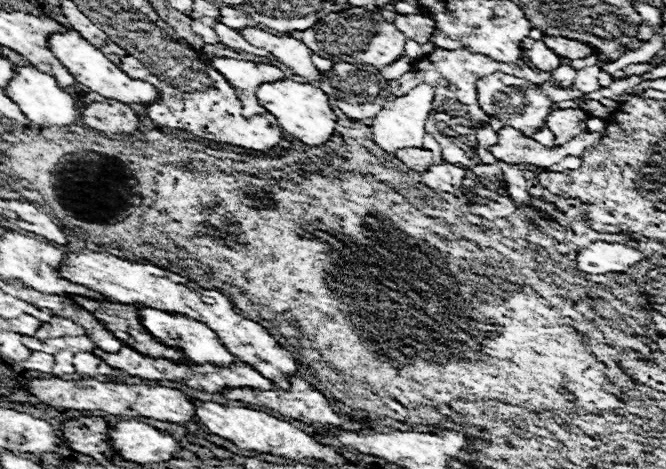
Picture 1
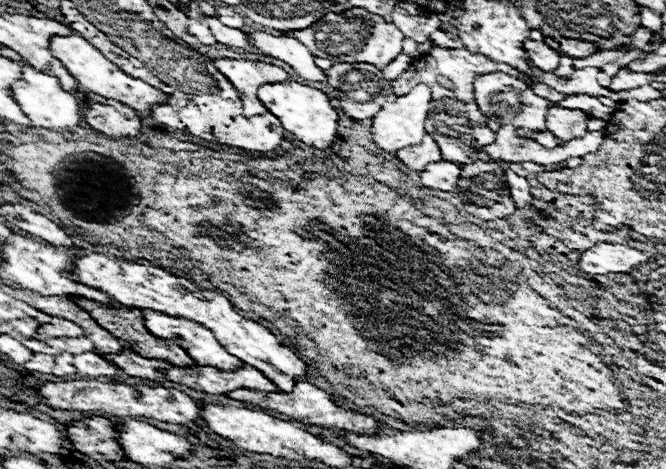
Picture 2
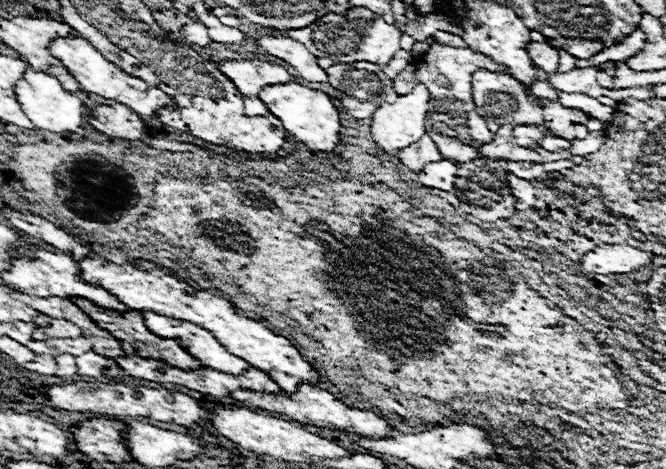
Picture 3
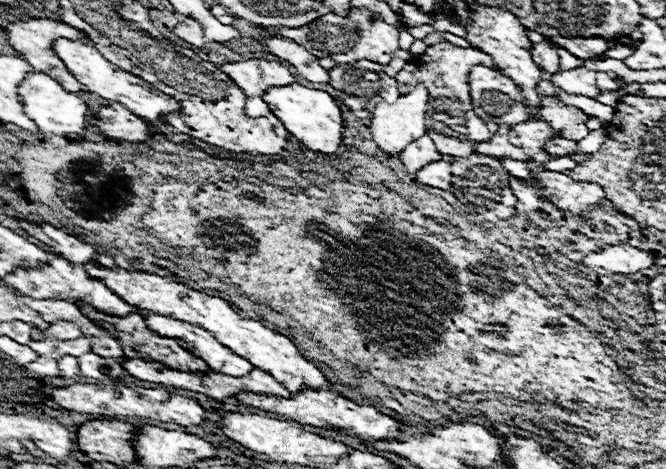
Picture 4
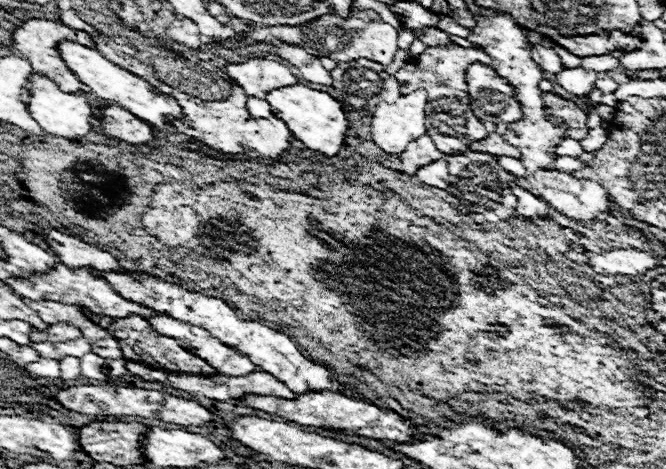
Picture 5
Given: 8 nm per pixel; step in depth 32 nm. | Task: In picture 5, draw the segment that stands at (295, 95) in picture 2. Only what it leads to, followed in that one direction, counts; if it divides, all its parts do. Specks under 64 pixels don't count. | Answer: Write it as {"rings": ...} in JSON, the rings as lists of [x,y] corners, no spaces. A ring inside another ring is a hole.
{"rings":[[[294,84],[270,90],[266,94],[266,102],[270,104],[272,112],[280,116],[280,120],[284,120],[294,138],[306,144],[306,148],[326,156],[336,156],[340,152],[340,144],[344,144],[344,134],[348,130],[348,120],[340,102],[334,100],[330,94],[306,88],[302,84]]]}

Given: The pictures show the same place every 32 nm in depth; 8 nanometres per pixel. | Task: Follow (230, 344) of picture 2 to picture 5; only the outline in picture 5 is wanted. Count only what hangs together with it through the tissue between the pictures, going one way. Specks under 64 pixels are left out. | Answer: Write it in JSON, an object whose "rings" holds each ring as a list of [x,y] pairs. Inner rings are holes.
{"rings":[[[90,270],[90,274],[104,278],[120,296],[124,296],[124,300],[142,304],[146,308],[152,308],[152,310],[172,316],[176,320],[184,320],[188,324],[200,324],[200,328],[208,328],[208,332],[212,332],[212,336],[216,336],[224,344],[232,346],[242,356],[248,356],[252,360],[252,364],[256,364],[260,370],[272,372],[272,376],[276,376],[276,380],[288,384],[288,388],[292,392],[304,392],[304,388],[316,388],[316,392],[320,392],[320,388],[328,388],[328,390],[336,392],[340,388],[340,384],[330,376],[330,372],[326,368],[318,366],[316,362],[304,358],[300,354],[300,350],[296,348],[296,344],[286,334],[266,328],[258,320],[238,318],[236,312],[220,298],[212,298],[212,296],[204,296],[200,292],[186,290],[180,284],[170,284],[158,276],[144,274],[144,272],[130,274],[130,272]]]}

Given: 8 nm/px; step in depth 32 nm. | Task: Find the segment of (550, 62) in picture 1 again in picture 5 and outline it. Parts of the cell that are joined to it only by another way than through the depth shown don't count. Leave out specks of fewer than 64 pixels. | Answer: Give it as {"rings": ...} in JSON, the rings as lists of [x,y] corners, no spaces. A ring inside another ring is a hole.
{"rings":[[[542,44],[532,46],[532,60],[546,72],[546,74],[558,74],[562,72],[562,64],[560,64],[560,56],[554,52],[554,48],[546,48]]]}

